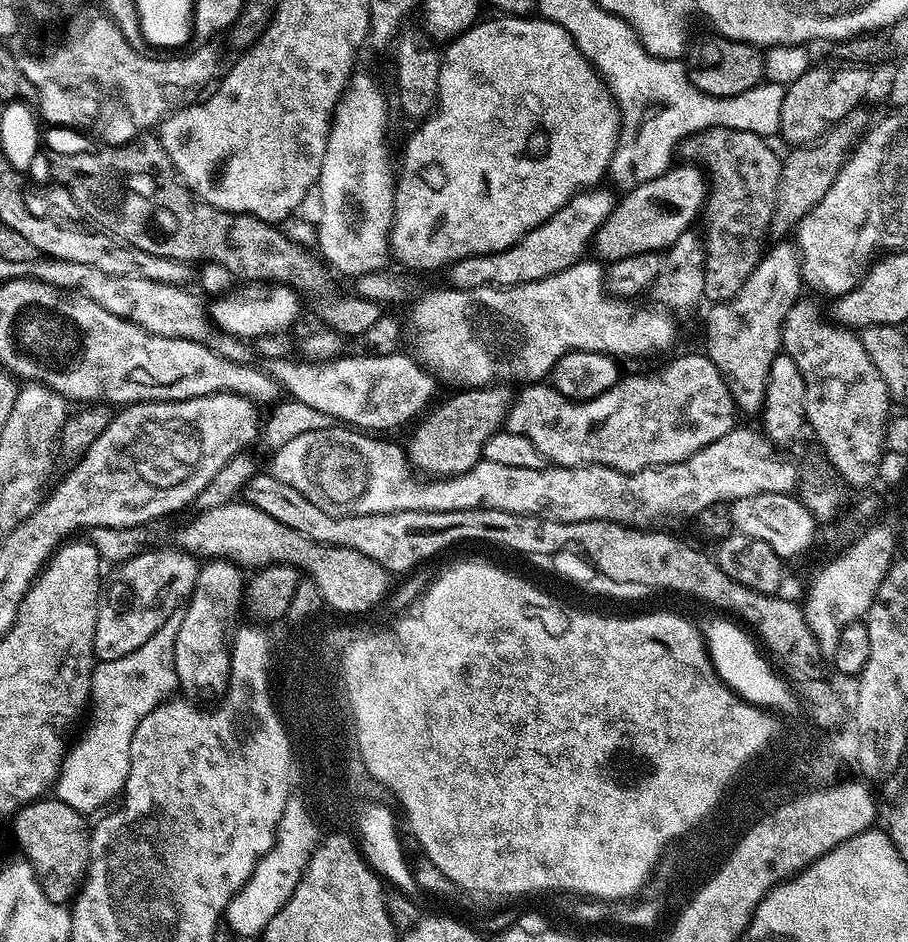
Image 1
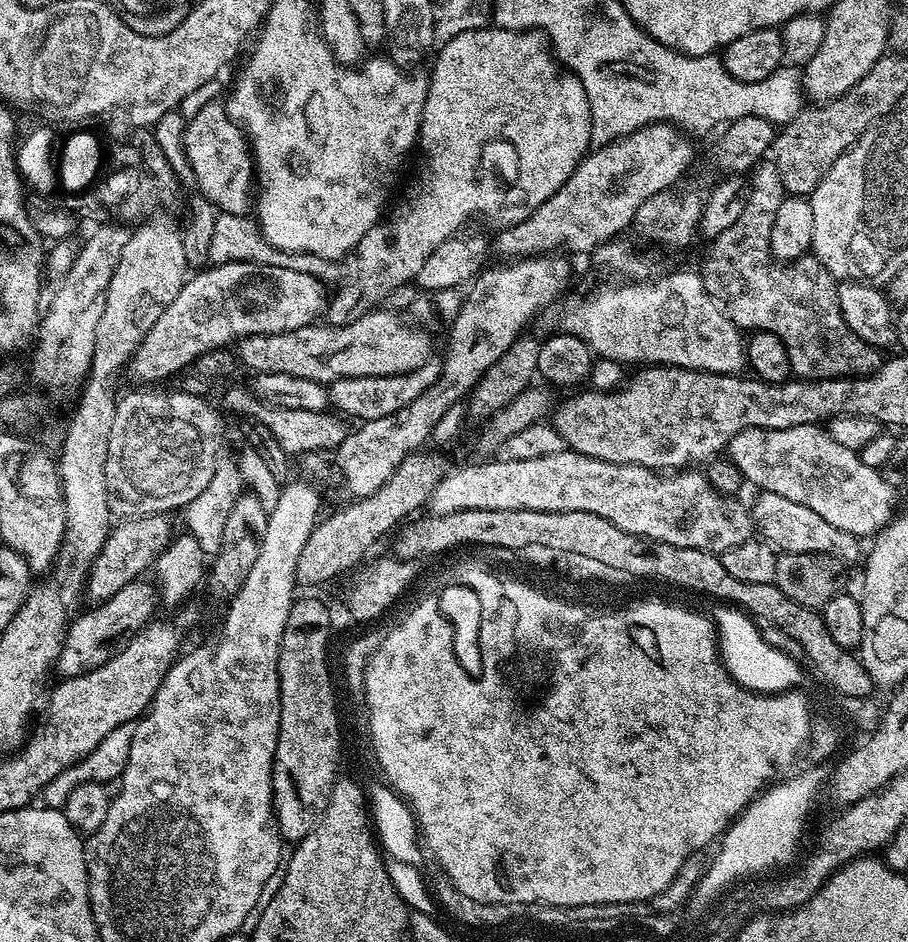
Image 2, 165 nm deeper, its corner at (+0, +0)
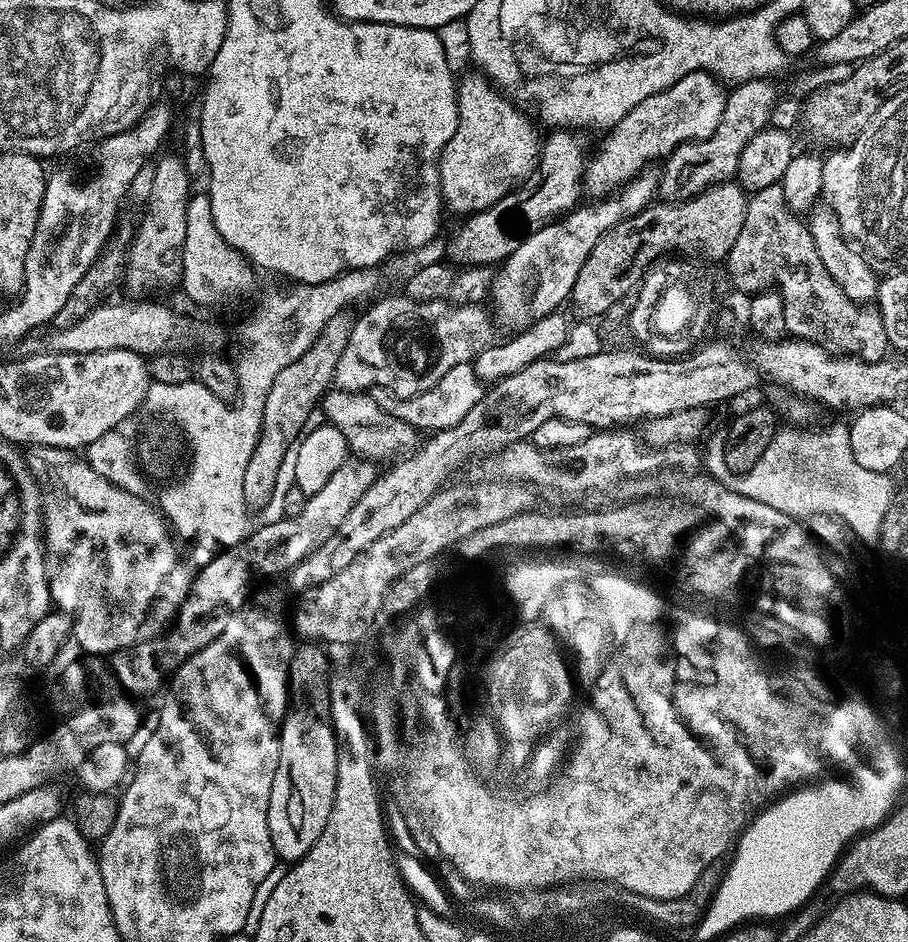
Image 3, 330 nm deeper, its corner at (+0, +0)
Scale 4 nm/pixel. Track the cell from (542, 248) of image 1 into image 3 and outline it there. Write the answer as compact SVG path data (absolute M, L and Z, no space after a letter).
M691 72L690 74L686 74L681 80L678 82L674 82L670 87L666 90L662 90L658 94L654 94L650 98L646 98L642 102L638 102L638 106L634 106L634 110L630 110L630 114L626 114L621 120L618 121L617 124L612 125L610 129L610 135L604 142L604 149L601 150L600 153L597 154L596 157L591 157L591 160L587 163L586 166L586 188L588 188L595 194L597 197L603 198L609 194L615 193L617 190L624 187L628 181L634 179L636 175L643 169L649 167L653 162L652 160L656 160L661 156L661 158L667 158L671 156L672 152L677 148L680 144L686 144L689 140L705 140L706 138L710 138L710 134L714 134L714 130L718 130L718 122L722 122L722 110L726 110L726 102L728 101L728 92L726 91L725 85L721 83L719 79L713 73L710 72Z

